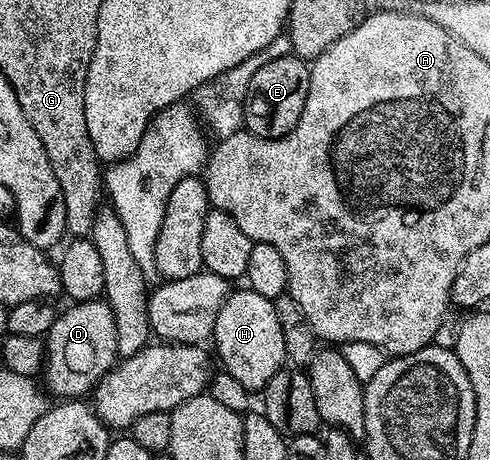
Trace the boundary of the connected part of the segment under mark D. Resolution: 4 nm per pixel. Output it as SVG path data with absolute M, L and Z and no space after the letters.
M104 299L73 302L68 307L55 316L44 338L46 356L42 379L45 379L49 387L47 390L52 395L54 393L56 397L74 399L91 392L99 378L110 372L118 359L118 348L112 309Z

